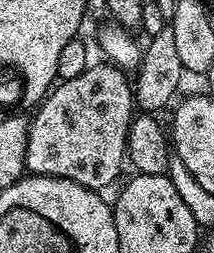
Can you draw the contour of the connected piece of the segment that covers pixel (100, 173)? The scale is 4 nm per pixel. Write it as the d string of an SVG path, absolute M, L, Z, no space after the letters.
M109 62L91 63L76 78L61 81L37 105L35 116L29 117L28 150L26 151L26 172L31 176L51 176L76 182L85 188L103 190L122 172L127 159L126 135L130 122L136 115L135 94L127 73Z

